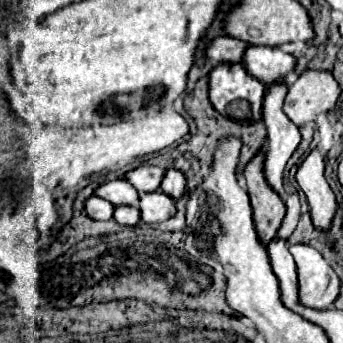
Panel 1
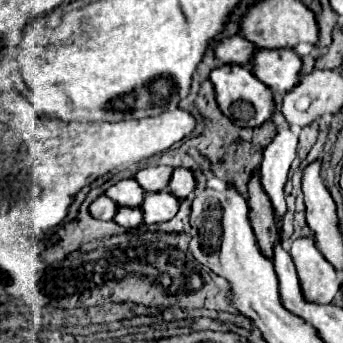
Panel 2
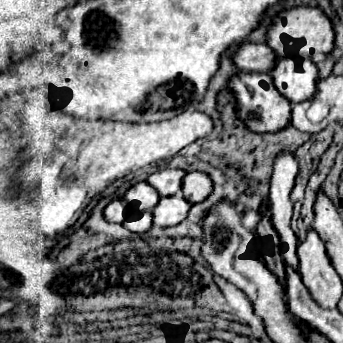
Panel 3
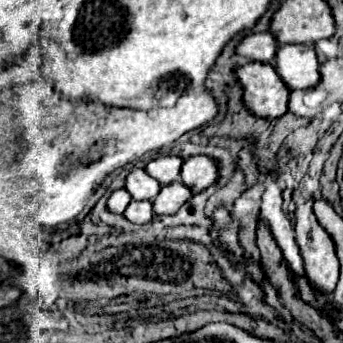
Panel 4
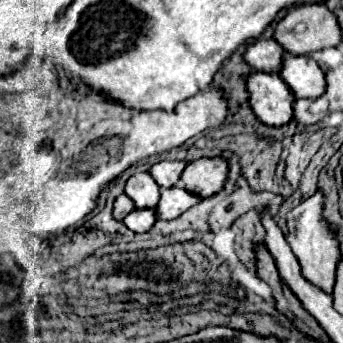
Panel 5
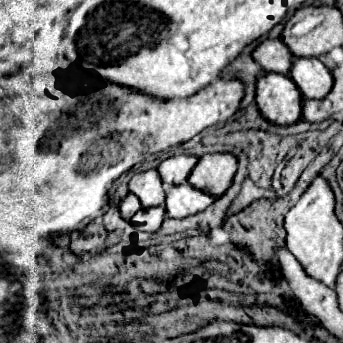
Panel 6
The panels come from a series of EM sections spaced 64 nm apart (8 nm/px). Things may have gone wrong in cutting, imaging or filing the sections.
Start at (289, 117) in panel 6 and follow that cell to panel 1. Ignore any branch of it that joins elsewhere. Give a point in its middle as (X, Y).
(228, 83)

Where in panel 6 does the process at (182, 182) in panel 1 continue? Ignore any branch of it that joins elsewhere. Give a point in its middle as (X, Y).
(215, 172)

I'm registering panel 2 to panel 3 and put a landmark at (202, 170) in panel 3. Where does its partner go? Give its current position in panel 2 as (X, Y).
(194, 165)

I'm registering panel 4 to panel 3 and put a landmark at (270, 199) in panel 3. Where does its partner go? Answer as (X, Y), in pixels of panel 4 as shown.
(266, 185)

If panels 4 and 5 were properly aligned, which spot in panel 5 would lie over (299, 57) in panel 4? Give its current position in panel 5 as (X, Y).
(297, 65)

